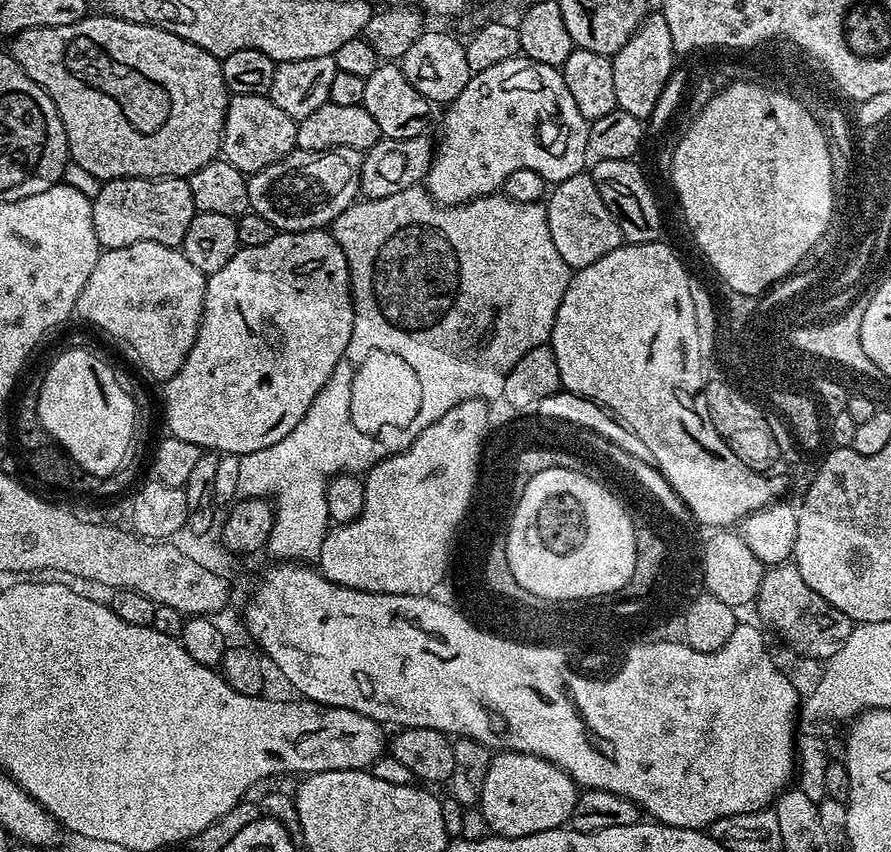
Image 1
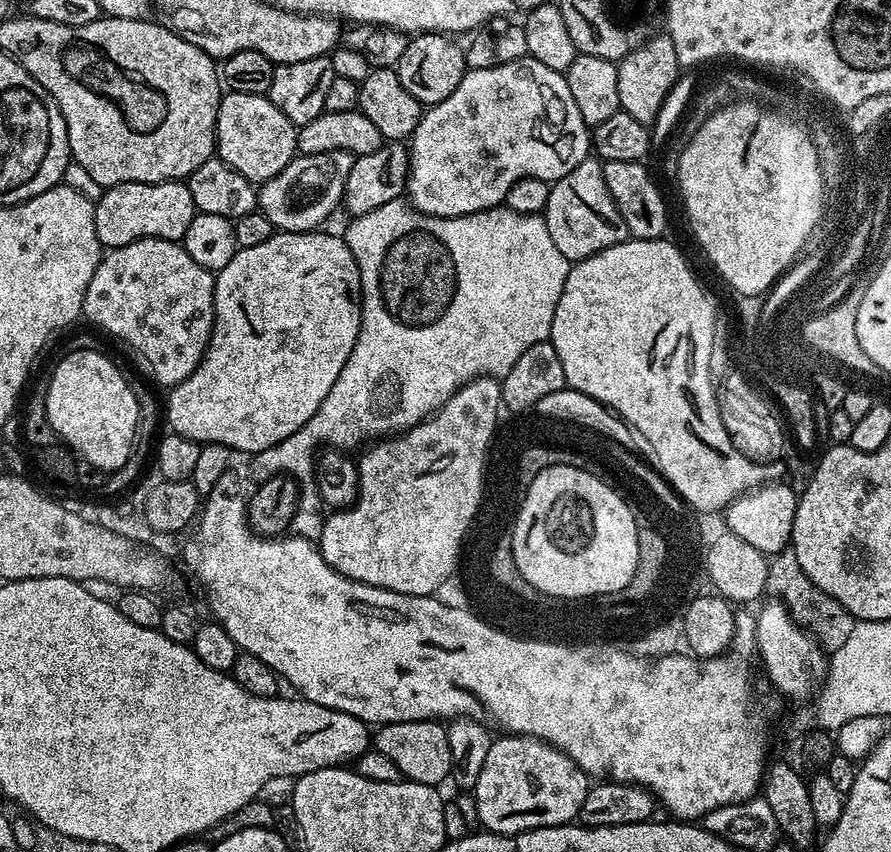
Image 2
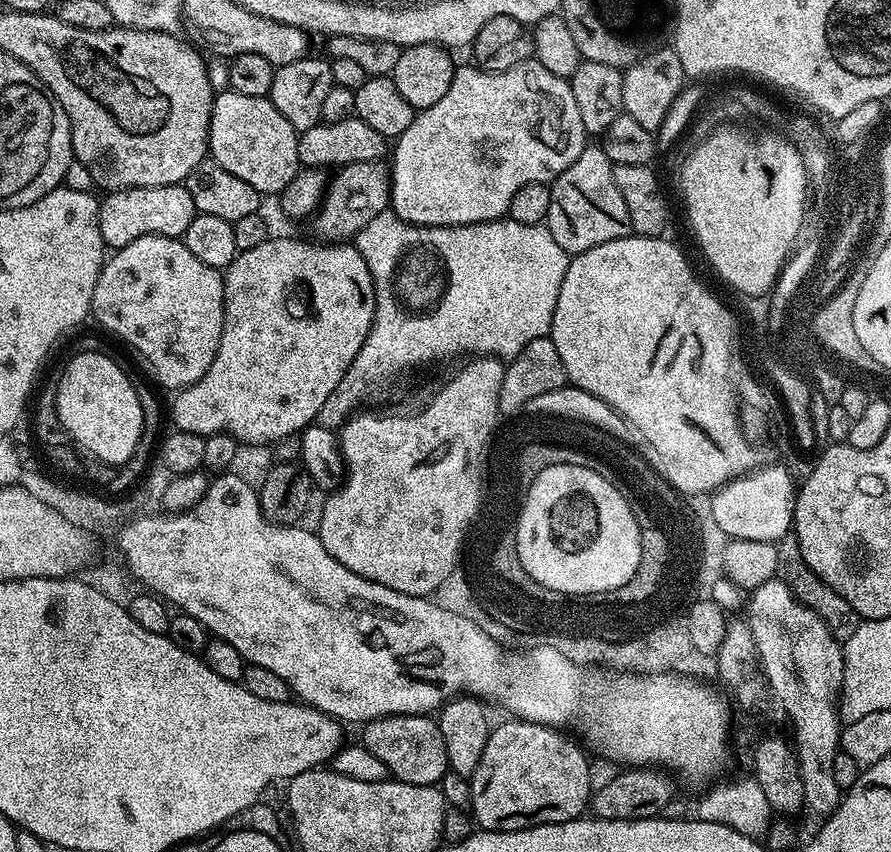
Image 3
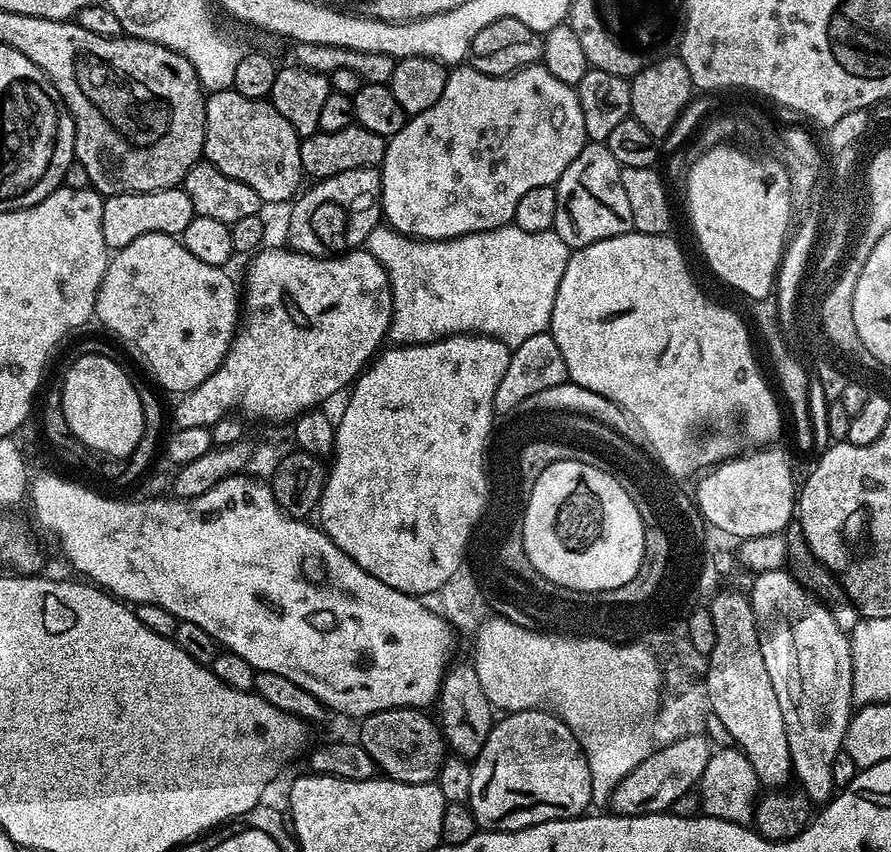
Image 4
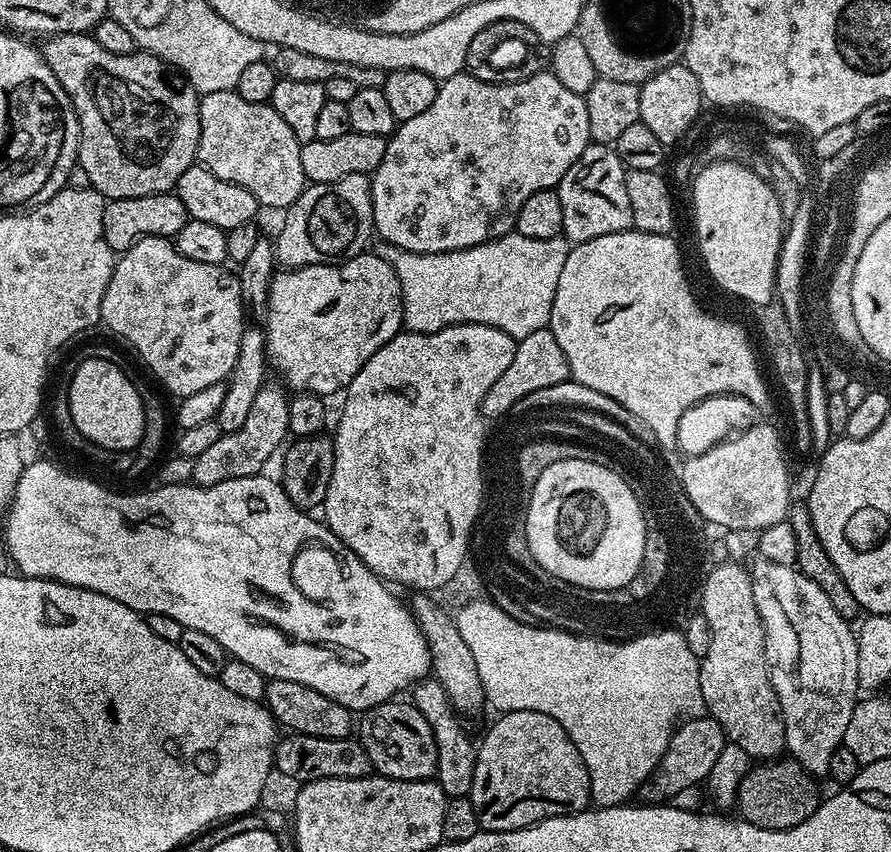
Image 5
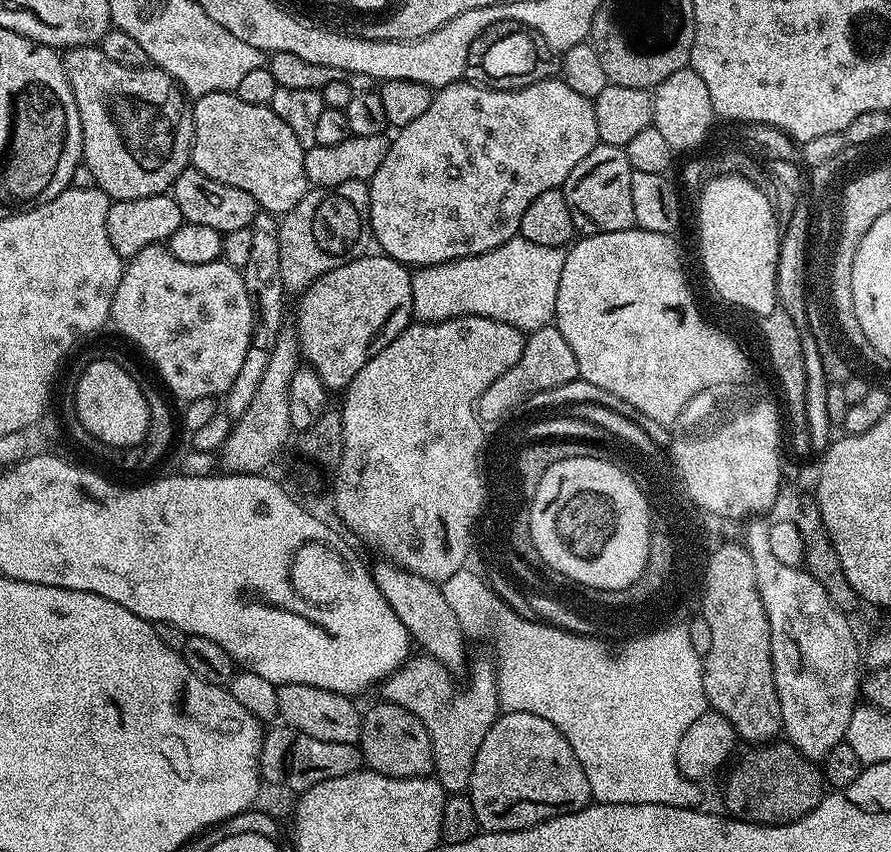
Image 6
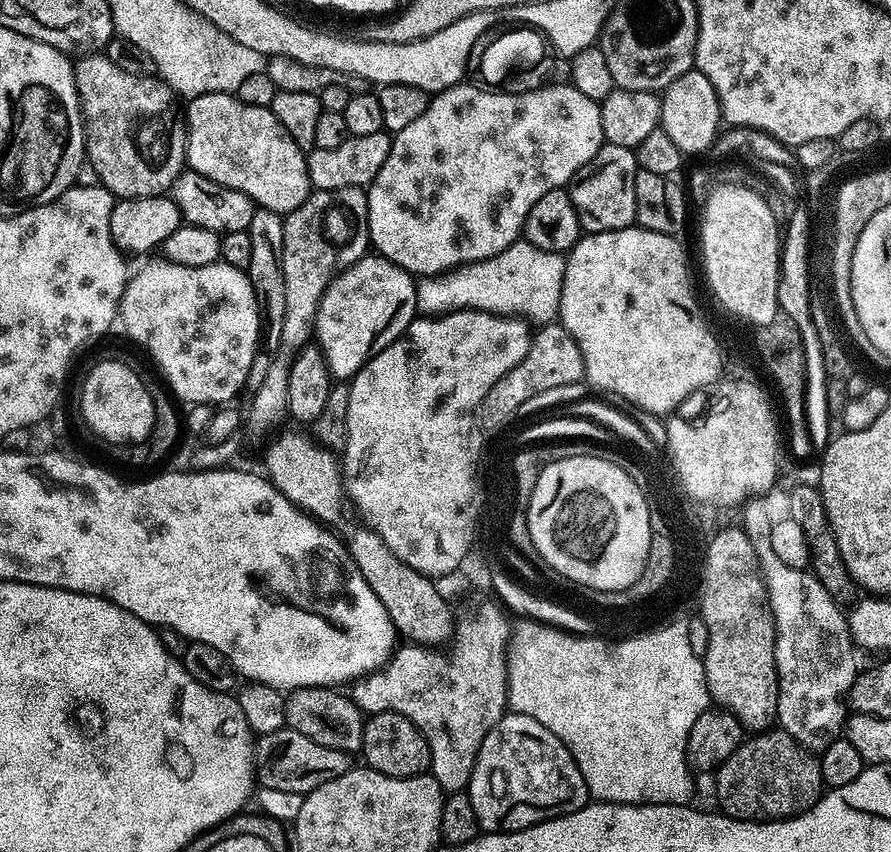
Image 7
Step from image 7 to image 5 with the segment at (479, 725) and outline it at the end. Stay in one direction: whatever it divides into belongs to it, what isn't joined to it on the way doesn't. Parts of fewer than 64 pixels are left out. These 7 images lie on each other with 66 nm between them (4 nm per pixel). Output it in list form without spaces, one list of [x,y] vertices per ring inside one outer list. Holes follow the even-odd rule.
[[[425,678],[415,685],[410,692],[411,703],[430,722],[430,730],[434,730],[434,742],[438,746],[438,766],[434,777],[445,797],[468,796],[474,782],[474,766],[476,765],[477,745],[472,744],[468,732],[463,728],[461,717],[452,709],[452,703],[446,698],[446,690],[435,678]]]

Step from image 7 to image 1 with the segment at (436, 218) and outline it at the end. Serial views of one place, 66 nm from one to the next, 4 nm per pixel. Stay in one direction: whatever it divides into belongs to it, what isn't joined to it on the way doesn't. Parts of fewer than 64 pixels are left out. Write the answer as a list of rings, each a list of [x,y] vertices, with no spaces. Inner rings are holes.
[[[526,55],[506,58],[490,70],[472,73],[466,90],[447,105],[444,116],[444,137],[435,145],[432,164],[426,177],[429,194],[439,204],[465,204],[480,196],[491,196],[503,189],[506,178],[514,170],[534,170],[546,182],[558,185],[566,178],[585,171],[584,159],[589,159],[589,121],[578,114],[578,105],[570,90],[566,90],[563,71],[542,62],[534,62]]]

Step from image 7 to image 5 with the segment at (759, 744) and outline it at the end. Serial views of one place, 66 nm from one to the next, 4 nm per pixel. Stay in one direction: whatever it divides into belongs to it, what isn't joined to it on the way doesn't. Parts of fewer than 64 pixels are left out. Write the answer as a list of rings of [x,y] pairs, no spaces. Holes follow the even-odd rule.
[[[777,758],[757,763],[741,778],[736,790],[734,804],[736,808],[740,807],[739,819],[766,830],[790,830],[806,822],[806,818],[818,810],[822,793],[816,789],[816,784],[817,777],[811,776],[797,760]]]

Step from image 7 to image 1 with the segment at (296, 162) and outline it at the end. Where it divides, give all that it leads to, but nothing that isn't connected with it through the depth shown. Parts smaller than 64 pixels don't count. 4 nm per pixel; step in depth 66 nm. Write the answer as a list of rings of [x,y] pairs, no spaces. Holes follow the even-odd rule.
[[[232,96],[224,119],[222,156],[236,169],[251,174],[278,162],[296,148],[297,121],[291,120],[267,96]]]

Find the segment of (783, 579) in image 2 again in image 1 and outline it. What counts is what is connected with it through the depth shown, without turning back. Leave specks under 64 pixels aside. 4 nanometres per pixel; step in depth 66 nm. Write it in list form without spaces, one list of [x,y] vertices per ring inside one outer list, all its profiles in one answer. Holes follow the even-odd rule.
[[[792,562],[771,565],[765,571],[754,601],[755,608],[760,615],[759,623],[765,629],[773,628],[794,651],[819,662],[825,662],[837,654],[854,627],[854,622],[842,614],[842,610],[834,610],[822,598],[822,594],[814,594],[814,590],[806,586],[802,574],[798,574]]]

